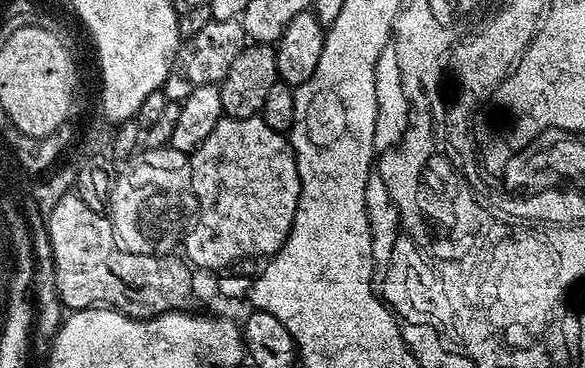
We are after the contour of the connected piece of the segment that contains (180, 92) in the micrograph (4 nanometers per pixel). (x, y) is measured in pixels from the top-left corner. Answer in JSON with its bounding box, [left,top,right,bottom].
[163,19,246,103]

